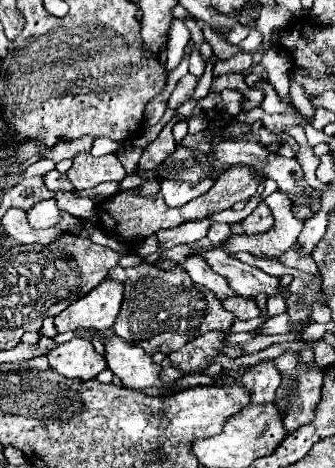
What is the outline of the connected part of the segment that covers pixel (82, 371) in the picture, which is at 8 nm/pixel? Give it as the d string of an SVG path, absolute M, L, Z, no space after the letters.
M70 340L48 354L50 366L64 374L66 378L76 380L94 380L102 370L108 368L104 356L100 356L88 340Z

